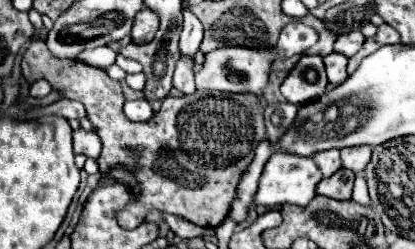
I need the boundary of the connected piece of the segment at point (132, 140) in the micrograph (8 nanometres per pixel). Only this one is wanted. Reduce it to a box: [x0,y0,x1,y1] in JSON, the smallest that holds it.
[21,37,265,229]

